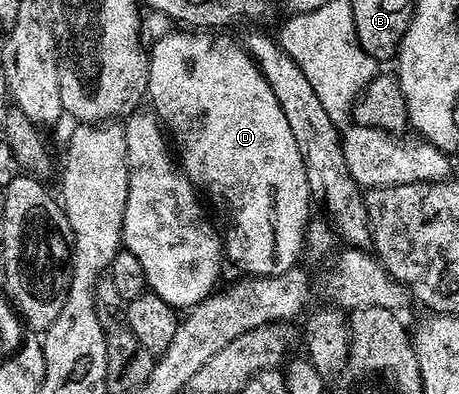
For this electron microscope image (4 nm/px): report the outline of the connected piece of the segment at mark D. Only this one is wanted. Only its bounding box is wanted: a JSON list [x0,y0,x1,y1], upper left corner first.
[148,32,312,278]

